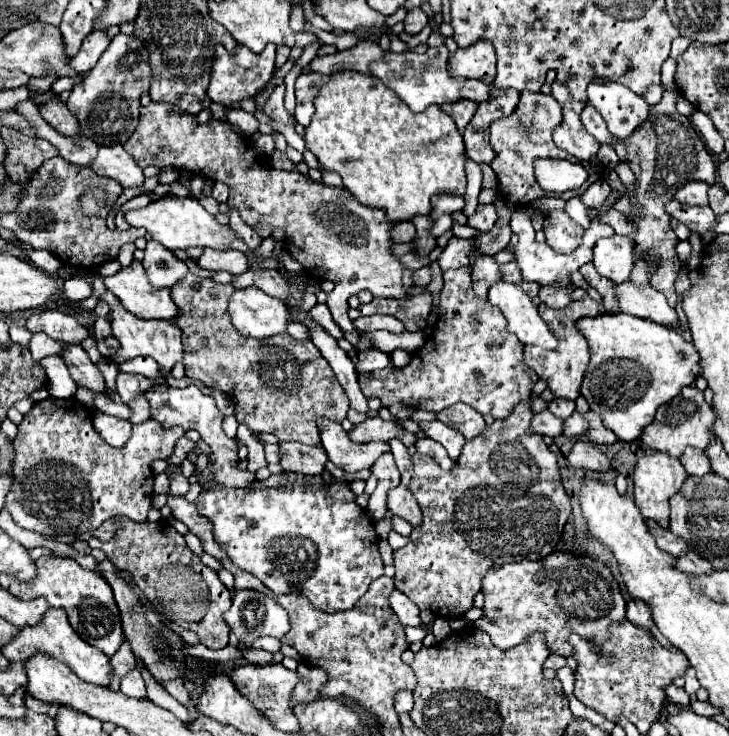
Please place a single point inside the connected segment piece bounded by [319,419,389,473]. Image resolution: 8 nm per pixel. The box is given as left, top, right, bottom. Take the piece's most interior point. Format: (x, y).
(350, 456)

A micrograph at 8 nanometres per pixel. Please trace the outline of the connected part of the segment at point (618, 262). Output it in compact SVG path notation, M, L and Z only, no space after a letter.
M605 237L599 239L593 247L593 265L597 271L615 283L621 283L629 277L633 267L633 239L631 237Z

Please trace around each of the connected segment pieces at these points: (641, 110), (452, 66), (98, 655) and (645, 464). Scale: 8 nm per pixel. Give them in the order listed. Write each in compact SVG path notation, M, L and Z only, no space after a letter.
M591 83L589 103L601 113L607 129L617 139L627 139L647 117L649 105L621 83Z
M477 41L471 47L457 49L447 63L447 71L453 77L483 79L493 83L495 79L495 49L489 41Z
M47 609L47 615L43 615L43 619L35 625L35 627L23 627L19 629L17 635L13 635L13 639L3 645L3 655L9 661L25 661L29 659L33 653L37 651L45 651L47 655L55 657L57 661L65 663L79 679L87 681L87 683L95 683L95 685L109 685L109 675L111 675L111 665L109 659L103 651L99 651L93 645L87 645L69 625L67 621L67 613L63 609Z
M645 453L639 457L633 473L635 483L635 503L641 507L641 513L647 519L657 521L661 527L669 527L669 497L679 491L681 483L687 479L687 471L679 459L667 453Z

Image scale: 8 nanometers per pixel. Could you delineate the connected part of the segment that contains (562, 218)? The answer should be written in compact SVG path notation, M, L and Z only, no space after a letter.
M551 209L543 219L543 233L547 245L559 253L571 253L579 247L583 227L577 225L563 209Z

